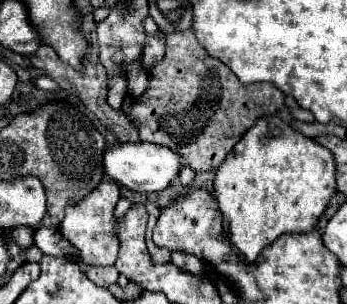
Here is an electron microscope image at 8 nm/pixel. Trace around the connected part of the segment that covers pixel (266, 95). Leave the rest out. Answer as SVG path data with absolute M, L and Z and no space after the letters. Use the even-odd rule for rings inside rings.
M173 32L167 34L167 52L161 64L149 74L147 92L133 102L131 120L139 128L139 138L143 142L161 144L177 152L193 170L213 170L219 168L225 156L233 150L237 140L251 128L251 124L261 116L271 116L285 108L283 92L271 82L241 84L235 74L217 58L209 56L205 48L195 38L195 32Z

